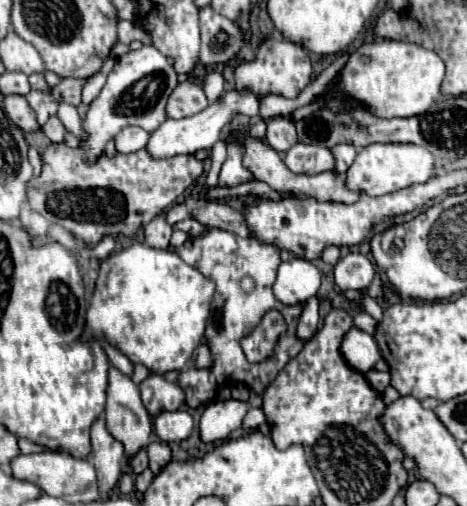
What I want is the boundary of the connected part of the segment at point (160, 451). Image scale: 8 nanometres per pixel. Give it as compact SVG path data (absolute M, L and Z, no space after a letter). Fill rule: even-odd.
M150 442L146 446L146 452L148 452L148 458L150 458L150 470L154 474L158 474L170 462L170 458L172 458L172 452L170 452L166 442Z

